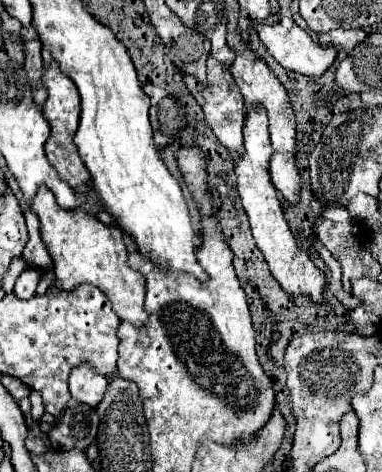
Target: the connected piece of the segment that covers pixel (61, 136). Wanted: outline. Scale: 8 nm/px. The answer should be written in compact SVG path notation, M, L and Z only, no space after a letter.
M51 61L49 65L45 65L45 73L43 73L43 85L47 89L47 103L43 105L43 115L45 119L49 121L51 125L51 135L45 143L45 155L49 159L49 163L55 167L55 171L59 173L59 177L63 181L67 181L73 189L85 181L89 181L89 171L87 167L83 165L79 153L77 153L77 147L73 143L73 135L75 135L75 129L79 125L79 91L75 87L75 83L63 75L59 71L59 63L57 61Z

